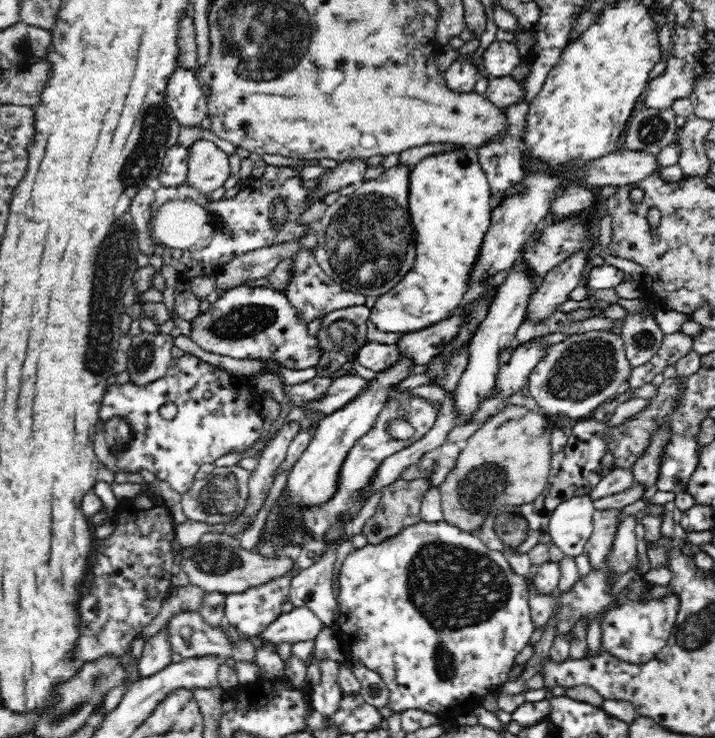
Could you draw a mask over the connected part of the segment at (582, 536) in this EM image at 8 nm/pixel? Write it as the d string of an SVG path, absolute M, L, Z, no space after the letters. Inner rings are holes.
M589 494L576 496L559 504L549 520L551 543L565 555L580 556L592 534L594 511L595 506Z

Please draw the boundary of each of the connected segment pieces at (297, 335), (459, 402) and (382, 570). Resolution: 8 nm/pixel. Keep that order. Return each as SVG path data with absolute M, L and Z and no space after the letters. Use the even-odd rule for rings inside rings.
M232 287L220 294L208 311L196 316L191 325L190 339L202 350L236 360L274 359L279 366L304 370L316 366L322 354L318 339L308 334L308 325L297 317L286 293L270 287Z
M514 266L509 270L507 278L497 287L497 295L489 304L487 317L479 325L478 331L471 340L469 346L468 364L466 370L462 373L458 384L453 391L454 406L457 414L461 416L463 424L470 423L472 420L472 412L478 408L478 402L484 400L494 388L494 380L496 380L496 372L500 362L498 357L504 350L510 349L516 344L516 333L520 325L525 320L527 313L528 300L530 300L532 290L532 277L527 267Z
M444 519L440 522L420 521L404 528L402 532L384 539L379 545L366 545L353 548L346 556L338 576L338 616L334 624L334 634L341 644L356 659L360 659L366 668L374 670L382 678L390 692L388 707L395 712L404 710L422 710L444 719L453 720L458 714L470 712L480 704L491 691L509 680L509 673L514 665L514 658L526 648L532 632L536 629L531 619L529 607L528 585L532 582L532 574L520 576L516 574L502 551L490 550L471 532L466 532L456 525L448 524Z

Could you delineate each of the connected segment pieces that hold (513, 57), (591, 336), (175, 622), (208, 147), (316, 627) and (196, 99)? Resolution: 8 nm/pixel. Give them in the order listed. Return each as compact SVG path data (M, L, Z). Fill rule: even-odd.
M494 41L482 54L482 62L490 77L505 77L524 59L512 42Z
M609 331L572 334L547 348L547 353L529 374L527 387L530 396L547 414L566 414L582 420L590 418L598 408L618 396L619 386L631 374L625 344L621 336Z
M185 610L169 618L167 622L168 642L171 644L171 651L180 654L184 659L192 656L216 655L233 658L235 661L246 661L255 663L255 646L248 641L229 640L220 627L210 626L202 618L198 611Z
M198 140L189 146L186 183L202 195L212 193L230 178L229 156L216 144Z
M294 607L290 612L282 613L262 634L254 637L276 646L282 642L294 644L314 639L322 626L325 624L309 608Z
M178 67L169 78L165 101L180 126L199 126L207 117L208 107L196 70Z

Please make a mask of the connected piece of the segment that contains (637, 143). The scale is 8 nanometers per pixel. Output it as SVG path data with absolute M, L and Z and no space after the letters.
M648 108L631 116L624 148L657 155L661 148L675 141L676 113L671 108Z

